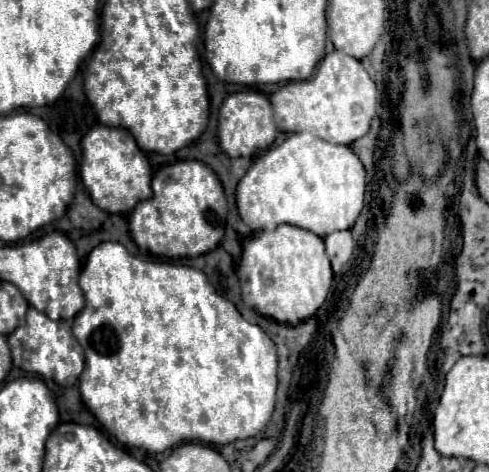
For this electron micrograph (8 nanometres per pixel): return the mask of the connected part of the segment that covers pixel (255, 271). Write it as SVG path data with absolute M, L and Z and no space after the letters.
M284 224L272 232L260 232L244 242L238 278L242 300L248 308L282 324L298 324L310 318L326 300L332 284L332 268L320 236Z

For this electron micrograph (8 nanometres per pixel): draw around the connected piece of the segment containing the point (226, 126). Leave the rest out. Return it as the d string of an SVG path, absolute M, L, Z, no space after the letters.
M248 90L248 92L236 92L230 94L222 108L220 108L220 120L218 120L218 142L222 150L232 156L256 156L264 150L270 148L270 144L276 138L276 122L274 122L274 112L272 104L268 98L260 92Z

